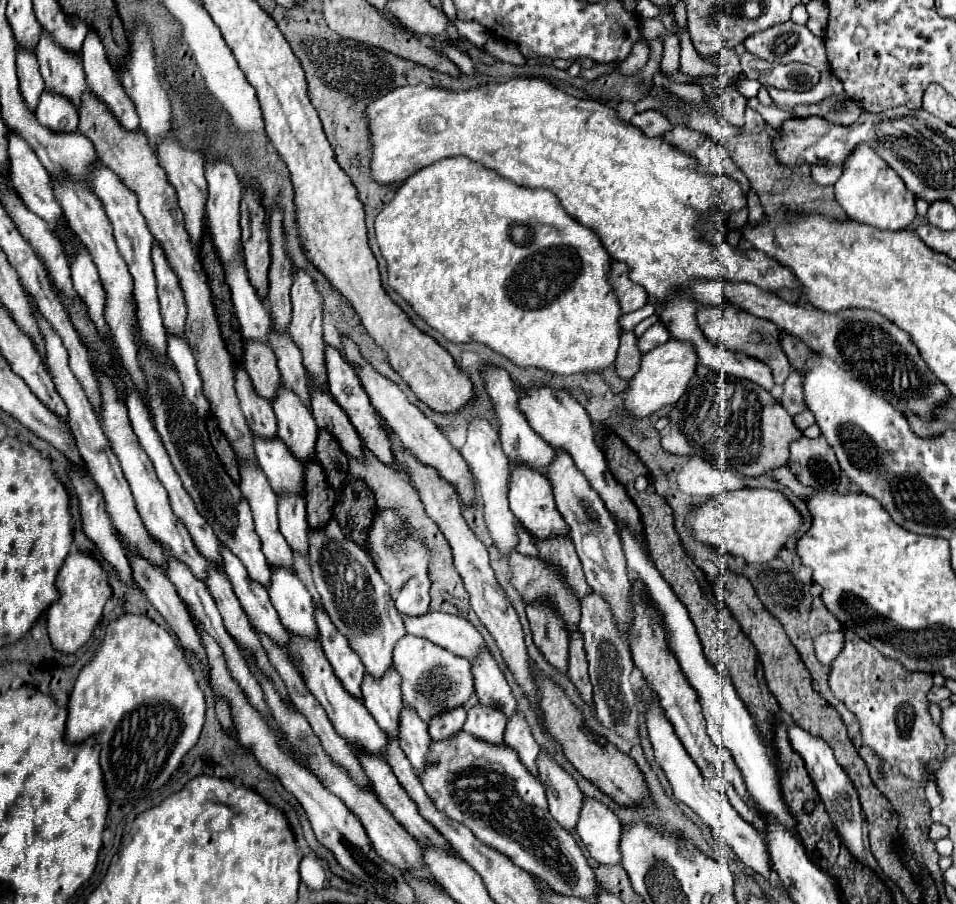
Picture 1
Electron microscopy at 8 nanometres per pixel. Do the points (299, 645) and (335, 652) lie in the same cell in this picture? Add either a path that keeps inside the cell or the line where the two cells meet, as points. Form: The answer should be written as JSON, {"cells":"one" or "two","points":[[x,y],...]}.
{"cells":"two","points":[[319,637],[322,650],[330,666],[334,669],[337,679],[352,696],[362,699]]}

